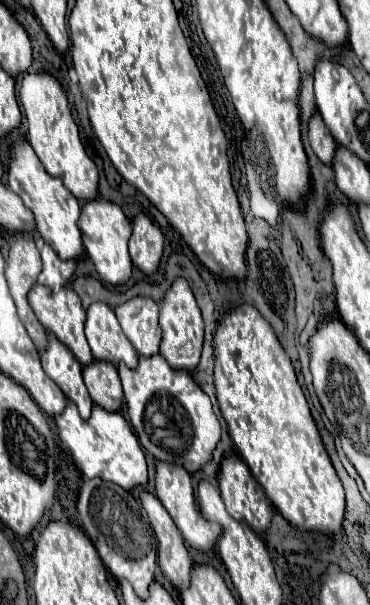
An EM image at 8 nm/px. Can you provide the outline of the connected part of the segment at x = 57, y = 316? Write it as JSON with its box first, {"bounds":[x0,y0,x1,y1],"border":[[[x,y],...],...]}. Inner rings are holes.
{"bounds":[28,283,94,365],"border":[[[36,283],[30,293],[28,293],[28,303],[30,307],[34,309],[38,321],[48,329],[52,331],[66,347],[70,347],[70,351],[76,355],[76,359],[82,363],[82,365],[88,365],[94,361],[92,357],[92,351],[86,343],[86,335],[84,335],[84,309],[80,305],[80,297],[76,293],[72,293],[70,287],[62,287],[58,293],[50,291],[48,287],[42,287],[40,283]]]}

